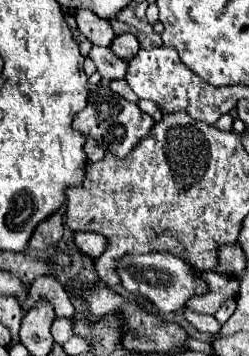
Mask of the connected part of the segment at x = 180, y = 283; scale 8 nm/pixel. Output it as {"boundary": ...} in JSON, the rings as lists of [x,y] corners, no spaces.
{"boundary":[[[153,253],[123,257],[123,261],[119,261],[119,279],[129,293],[141,295],[147,301],[151,301],[161,315],[177,311],[187,303],[187,299],[205,291],[205,285],[199,281],[199,277],[193,275],[191,269],[181,259]]]}

